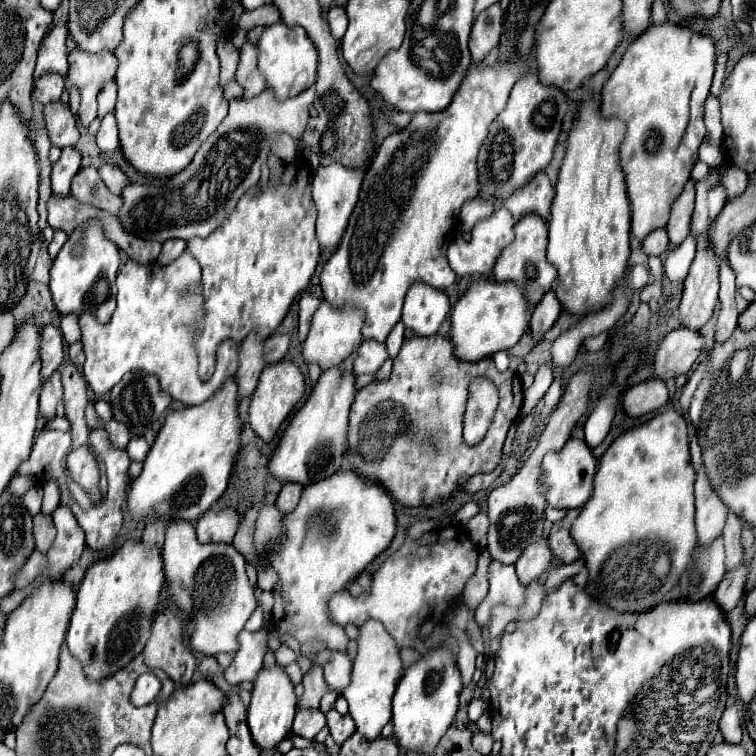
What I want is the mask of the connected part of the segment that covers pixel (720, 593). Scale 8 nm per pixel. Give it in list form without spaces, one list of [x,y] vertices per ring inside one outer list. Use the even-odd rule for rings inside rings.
[[[744,564],[724,574],[724,580],[718,584],[714,592],[714,600],[720,604],[724,612],[730,612],[742,600],[746,592],[746,576],[748,576],[748,568]]]

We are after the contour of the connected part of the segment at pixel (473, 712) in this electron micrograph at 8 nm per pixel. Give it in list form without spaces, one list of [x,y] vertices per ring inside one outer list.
[[[474,698],[474,700],[468,704],[468,720],[470,720],[470,722],[476,722],[484,712],[486,712],[486,704],[484,704],[480,698]]]

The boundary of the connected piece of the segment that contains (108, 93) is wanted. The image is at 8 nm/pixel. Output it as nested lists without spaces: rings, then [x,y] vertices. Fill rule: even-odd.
[[[110,80],[104,84],[98,96],[98,118],[104,118],[108,112],[114,112],[116,104],[116,84]]]

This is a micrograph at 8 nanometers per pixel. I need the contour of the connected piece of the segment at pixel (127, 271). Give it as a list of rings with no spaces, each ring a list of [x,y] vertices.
[[[188,248],[168,266],[158,262],[136,264],[128,260],[116,278],[118,304],[108,324],[100,324],[92,314],[78,316],[82,330],[82,346],[86,362],[82,374],[94,394],[110,392],[118,380],[134,370],[156,374],[160,388],[180,400],[186,406],[198,406],[206,402],[218,386],[236,374],[238,368],[238,344],[224,340],[217,351],[214,376],[208,382],[198,378],[198,354],[194,346],[194,324],[204,314],[202,294],[196,290],[200,282],[200,266],[188,252]]]

